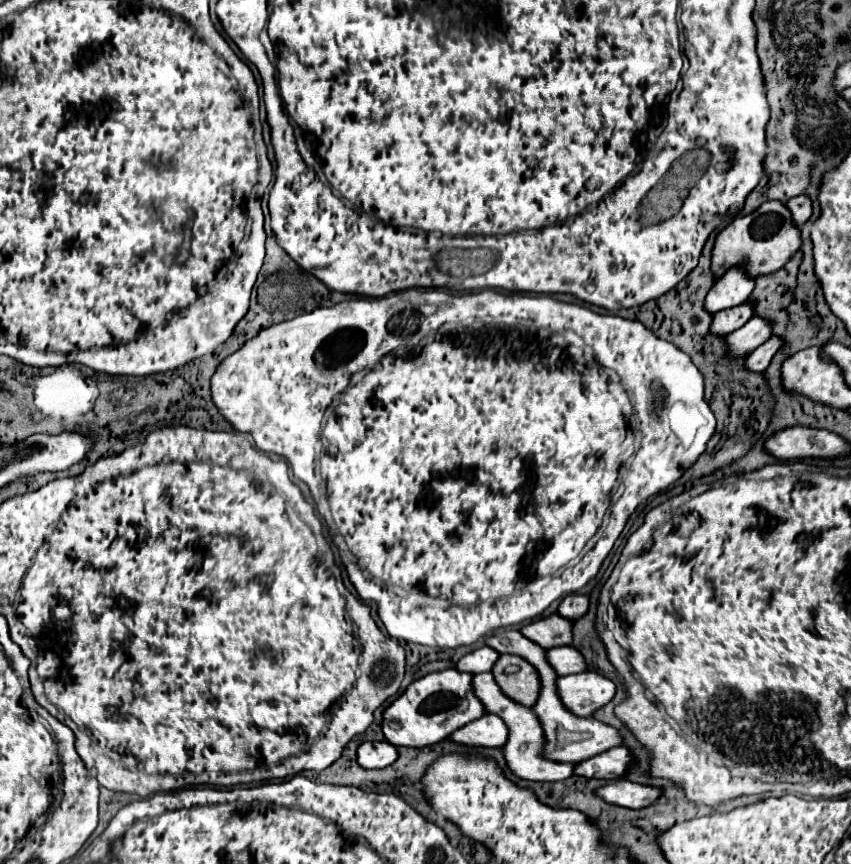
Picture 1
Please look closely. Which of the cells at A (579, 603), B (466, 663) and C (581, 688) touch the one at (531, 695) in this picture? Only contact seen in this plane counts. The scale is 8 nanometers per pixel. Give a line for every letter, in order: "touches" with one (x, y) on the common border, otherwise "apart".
A: apart
B: touches (495, 662)
C: apart

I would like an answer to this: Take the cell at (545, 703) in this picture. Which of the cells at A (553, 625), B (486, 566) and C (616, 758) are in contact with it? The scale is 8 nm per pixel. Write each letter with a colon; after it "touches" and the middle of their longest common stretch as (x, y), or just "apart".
A: apart
B: apart
C: touches (597, 754)

